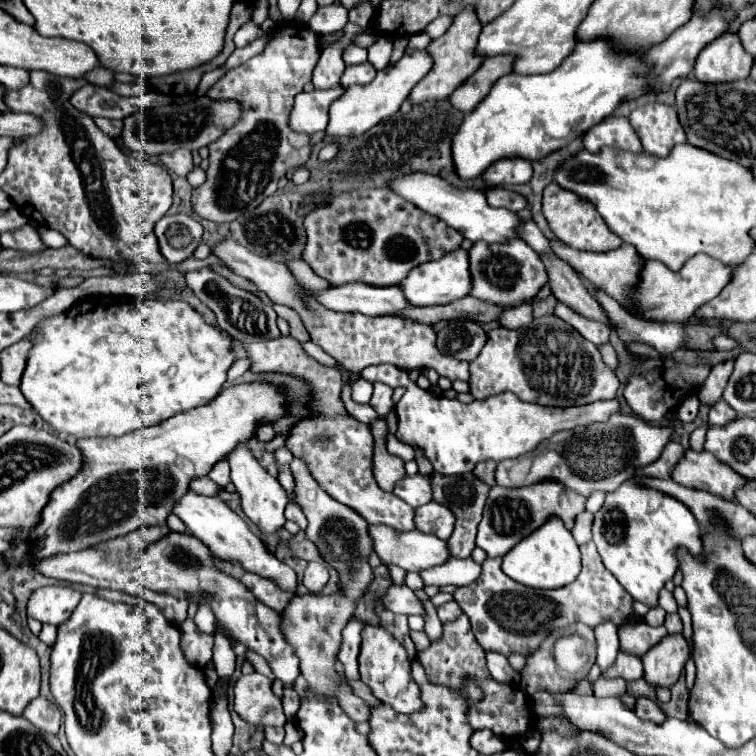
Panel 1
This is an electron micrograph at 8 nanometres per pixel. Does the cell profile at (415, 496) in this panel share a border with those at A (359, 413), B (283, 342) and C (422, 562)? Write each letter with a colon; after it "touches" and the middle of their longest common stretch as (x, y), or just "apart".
A: apart
B: touches (403, 500)
C: apart

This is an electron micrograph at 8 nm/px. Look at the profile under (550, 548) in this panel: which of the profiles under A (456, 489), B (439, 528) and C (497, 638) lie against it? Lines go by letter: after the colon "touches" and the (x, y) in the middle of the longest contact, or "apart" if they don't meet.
A: apart
B: apart
C: touches (543, 589)

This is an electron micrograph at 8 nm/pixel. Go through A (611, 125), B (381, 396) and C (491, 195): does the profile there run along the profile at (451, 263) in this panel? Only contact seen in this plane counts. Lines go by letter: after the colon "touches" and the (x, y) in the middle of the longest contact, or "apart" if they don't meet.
A: apart
B: apart
C: apart

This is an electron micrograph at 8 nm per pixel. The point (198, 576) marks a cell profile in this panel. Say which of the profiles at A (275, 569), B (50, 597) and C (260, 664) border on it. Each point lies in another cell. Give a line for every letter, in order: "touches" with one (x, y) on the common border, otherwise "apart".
A: touches (203, 543)
B: touches (66, 583)
C: touches (265, 661)

